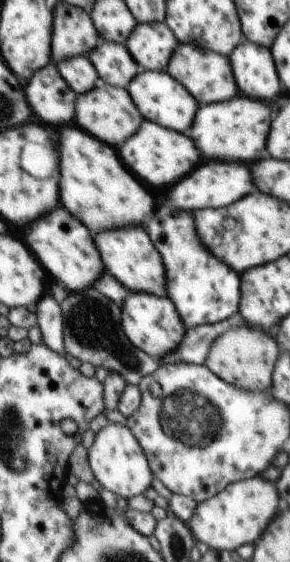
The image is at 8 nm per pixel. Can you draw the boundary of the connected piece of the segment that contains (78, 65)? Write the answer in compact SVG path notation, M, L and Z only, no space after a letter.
M87 56L67 58L56 64L59 74L77 95L87 94L93 90L99 78L97 71Z

